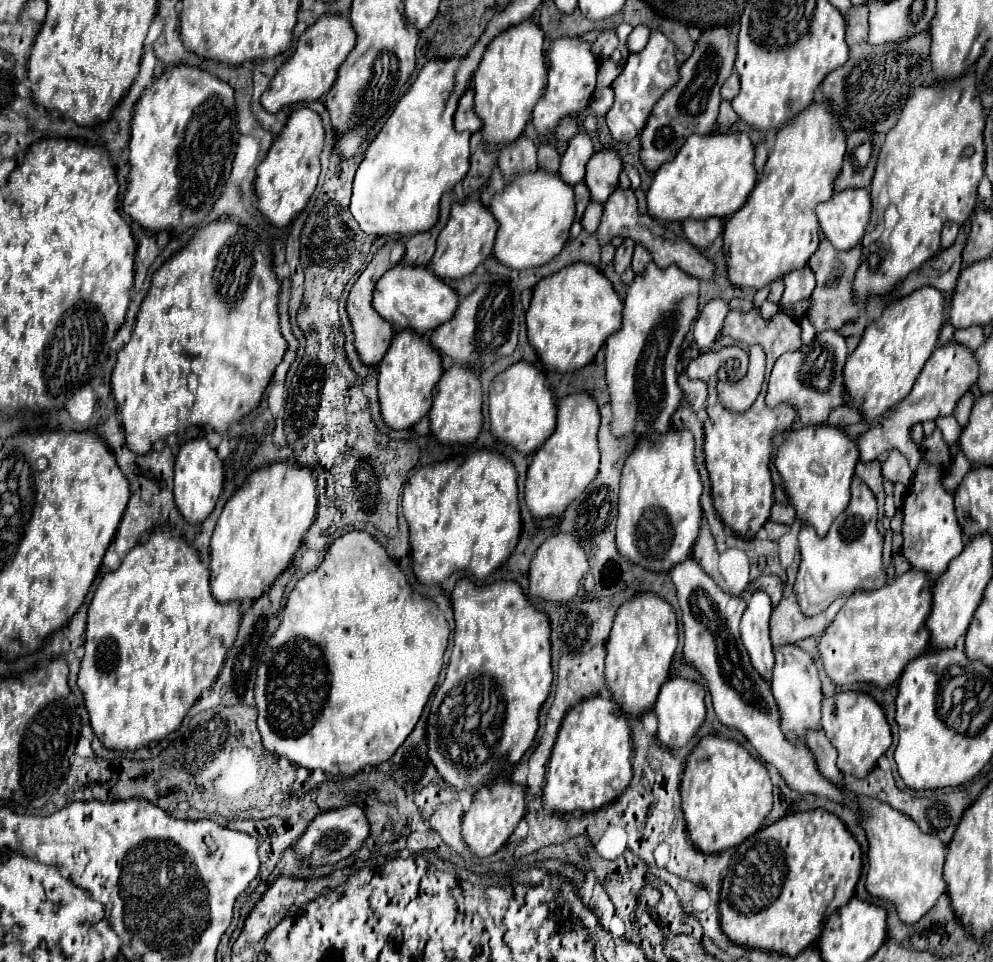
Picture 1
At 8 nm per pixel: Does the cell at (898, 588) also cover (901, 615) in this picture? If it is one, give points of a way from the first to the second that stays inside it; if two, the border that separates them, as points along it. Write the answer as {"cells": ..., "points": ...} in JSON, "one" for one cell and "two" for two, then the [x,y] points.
{"cells":"one","points":[[899,602]]}

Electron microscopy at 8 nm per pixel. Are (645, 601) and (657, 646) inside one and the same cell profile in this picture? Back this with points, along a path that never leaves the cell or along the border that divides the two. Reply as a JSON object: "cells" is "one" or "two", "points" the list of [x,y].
{"cells":"one","points":[[653,624]]}

